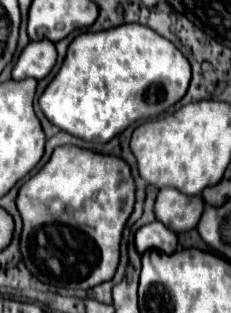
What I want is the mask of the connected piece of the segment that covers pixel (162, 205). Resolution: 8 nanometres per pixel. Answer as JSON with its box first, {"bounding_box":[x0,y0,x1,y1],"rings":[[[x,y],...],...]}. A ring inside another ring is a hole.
{"bounding_box":[156,188,204,232],"rings":[[[162,188],[156,198],[156,220],[162,220],[174,232],[186,232],[198,224],[204,206],[200,194],[190,198],[176,188]]]}

